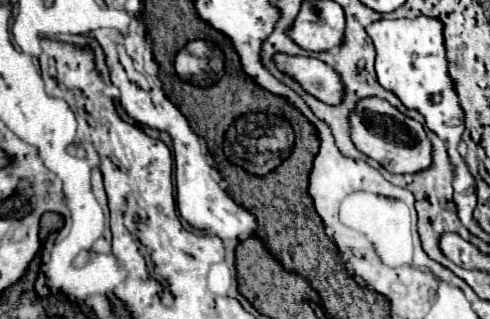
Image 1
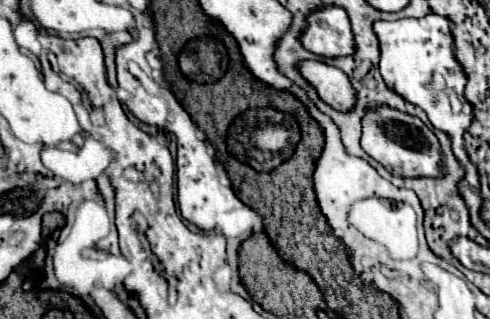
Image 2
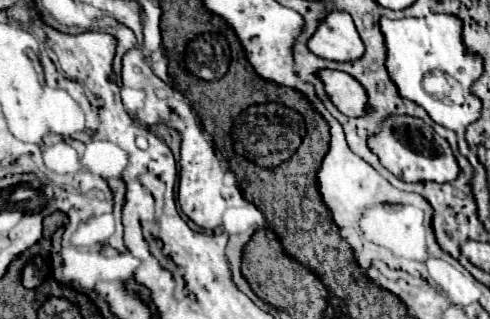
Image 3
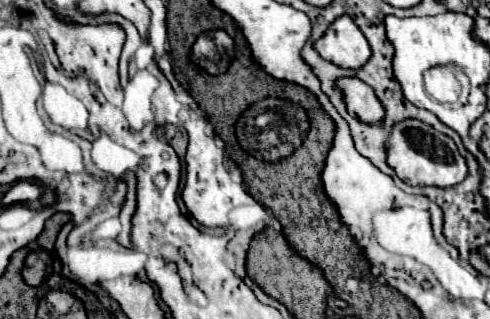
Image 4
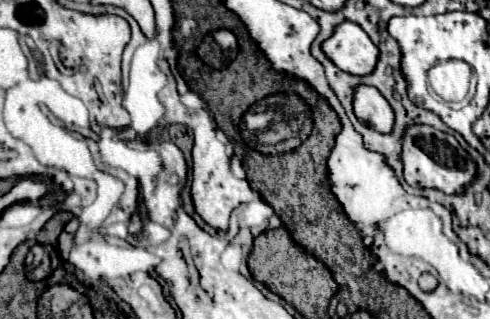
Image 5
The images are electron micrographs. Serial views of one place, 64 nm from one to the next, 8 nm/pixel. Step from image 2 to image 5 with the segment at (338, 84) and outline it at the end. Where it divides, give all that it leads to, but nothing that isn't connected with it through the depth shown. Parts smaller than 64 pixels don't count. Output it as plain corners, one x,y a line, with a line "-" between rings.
360,84
360,88
356,88
356,92
352,96
352,106
354,106
356,118
362,120
364,124
368,124
370,128
374,128
382,134
392,132
394,112
376,88

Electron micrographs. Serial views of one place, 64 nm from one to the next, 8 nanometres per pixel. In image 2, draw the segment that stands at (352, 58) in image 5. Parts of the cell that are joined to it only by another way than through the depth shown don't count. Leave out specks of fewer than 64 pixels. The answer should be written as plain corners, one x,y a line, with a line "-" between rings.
316,8
306,18
306,28
300,34
300,44
318,56
348,56
354,52
354,36
344,8

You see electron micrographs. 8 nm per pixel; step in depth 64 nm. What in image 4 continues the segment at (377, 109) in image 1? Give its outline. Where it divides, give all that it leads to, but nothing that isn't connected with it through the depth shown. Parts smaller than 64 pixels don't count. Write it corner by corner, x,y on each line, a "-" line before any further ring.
420,120
396,122
388,138
388,166
394,168
396,176
412,186
440,186
450,188
462,182
468,174
466,160
458,154
456,144
446,136
436,132
432,126

